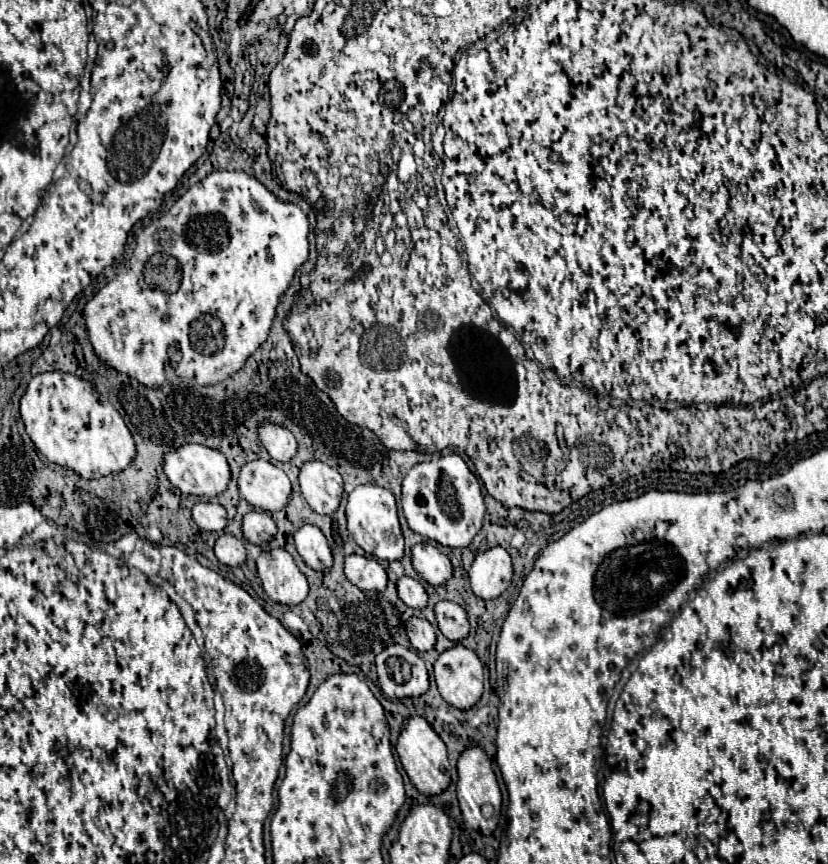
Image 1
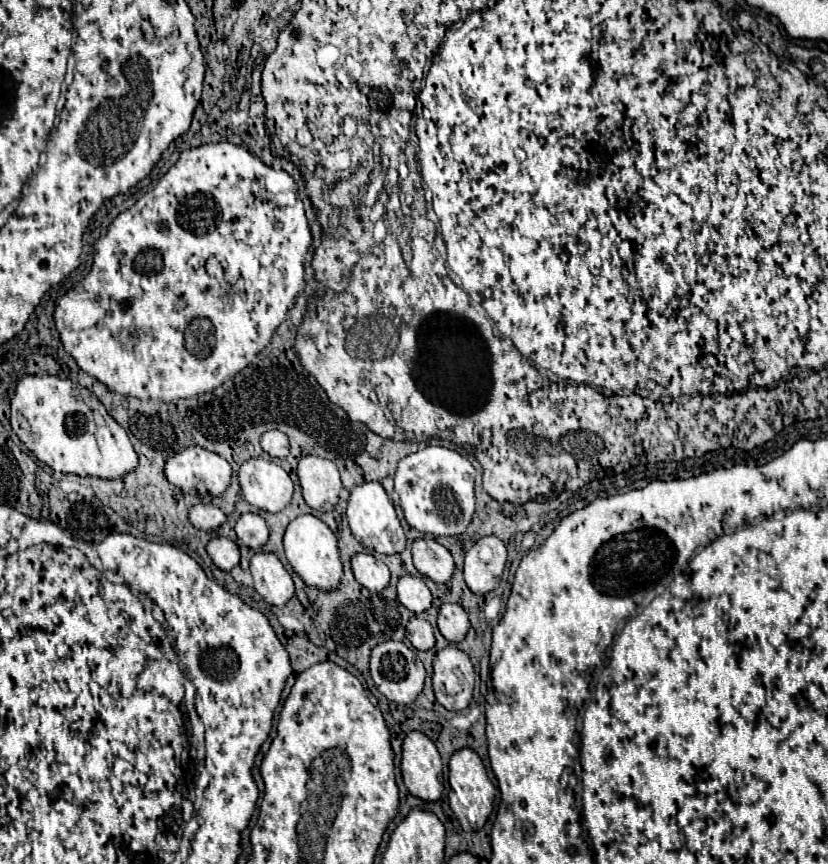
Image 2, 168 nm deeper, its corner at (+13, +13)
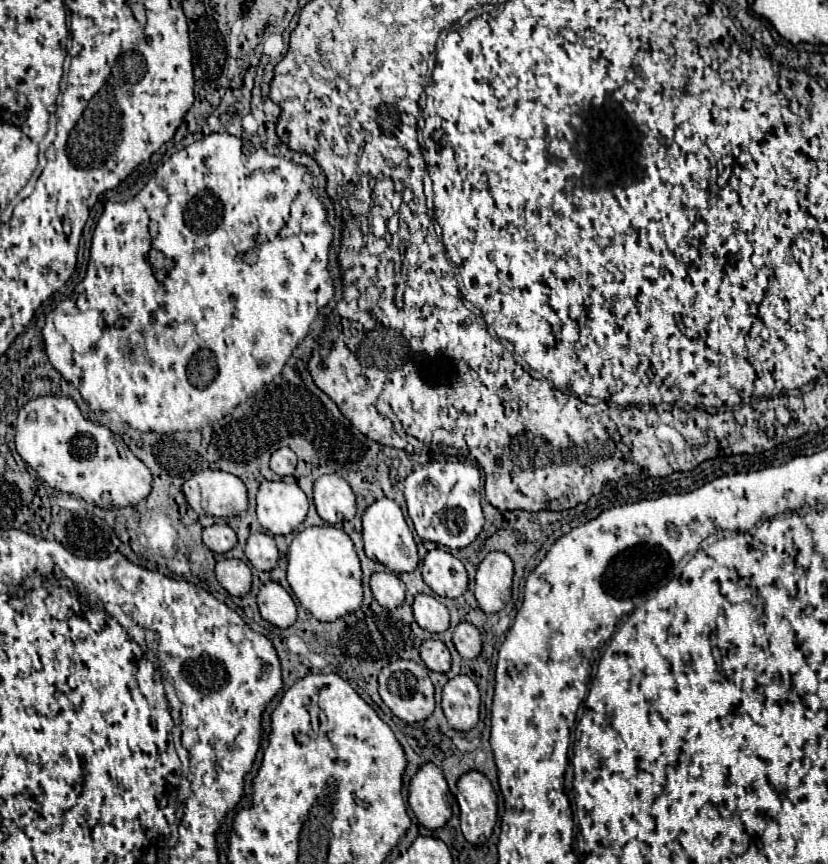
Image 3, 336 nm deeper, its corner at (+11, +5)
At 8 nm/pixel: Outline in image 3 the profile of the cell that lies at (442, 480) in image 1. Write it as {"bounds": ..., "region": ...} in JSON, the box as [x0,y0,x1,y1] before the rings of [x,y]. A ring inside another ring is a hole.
{"bounds":[405,462,483,548],"region":[[[429,462],[413,470],[405,480],[405,500],[409,516],[421,540],[447,548],[469,546],[483,530],[481,476],[479,468],[461,462]]]}

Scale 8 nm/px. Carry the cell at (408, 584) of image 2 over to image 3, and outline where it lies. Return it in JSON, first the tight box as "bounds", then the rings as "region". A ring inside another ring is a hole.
{"bounds":[413,594,449,634],"region":[[[419,594],[415,596],[415,602],[413,602],[413,614],[415,614],[415,620],[421,628],[433,632],[433,634],[439,634],[439,632],[445,632],[449,628],[449,610],[447,606],[435,598],[435,596],[427,596],[427,594]]]}

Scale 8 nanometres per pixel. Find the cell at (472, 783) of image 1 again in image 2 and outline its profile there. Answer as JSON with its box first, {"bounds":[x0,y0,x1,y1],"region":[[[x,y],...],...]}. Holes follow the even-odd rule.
{"bounds":[449,748,495,832],"region":[[[461,748],[457,752],[453,752],[451,760],[449,760],[449,806],[455,812],[461,828],[465,832],[471,830],[481,830],[493,810],[493,796],[495,796],[495,786],[491,784],[485,766],[481,762],[481,758],[477,756],[477,752],[473,752],[471,748]]]}

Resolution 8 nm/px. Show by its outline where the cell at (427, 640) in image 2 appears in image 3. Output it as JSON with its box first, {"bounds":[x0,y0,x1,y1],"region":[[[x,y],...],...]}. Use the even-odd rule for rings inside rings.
{"bounds":[421,638,451,672],"region":[[[431,638],[431,640],[423,642],[421,660],[433,672],[447,672],[451,668],[451,654],[449,654],[447,646],[437,638]]]}

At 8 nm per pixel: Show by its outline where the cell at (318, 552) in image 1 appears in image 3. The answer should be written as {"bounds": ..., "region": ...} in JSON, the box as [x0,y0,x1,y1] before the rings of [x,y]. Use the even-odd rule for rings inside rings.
{"bounds":[287,526,363,622],"region":[[[311,526],[301,530],[289,548],[287,582],[299,604],[321,622],[357,612],[363,604],[361,564],[353,540],[335,526]]]}

